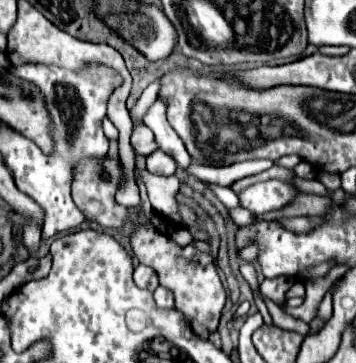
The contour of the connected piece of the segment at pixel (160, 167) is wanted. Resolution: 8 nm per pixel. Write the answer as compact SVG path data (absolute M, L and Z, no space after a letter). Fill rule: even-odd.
M154 151L146 157L146 169L150 173L158 173L158 175L174 175L176 171L176 163L172 161L172 157L168 157L162 151Z

